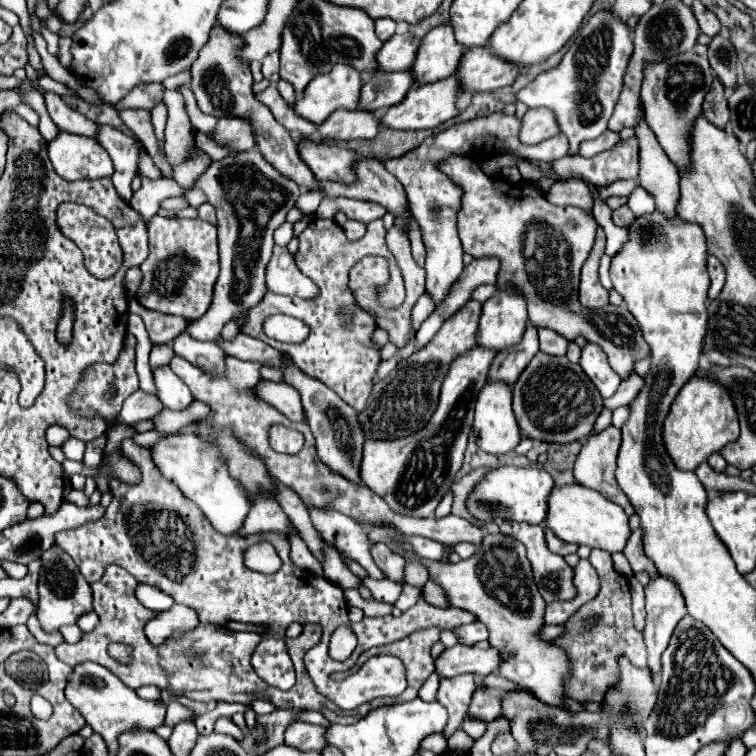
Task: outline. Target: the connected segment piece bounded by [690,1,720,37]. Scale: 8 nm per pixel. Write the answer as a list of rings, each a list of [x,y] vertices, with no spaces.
[[[694,1],[690,9],[692,9],[692,13],[694,13],[694,17],[696,17],[698,25],[700,25],[700,31],[704,35],[716,37],[720,33],[720,21],[718,21],[718,17],[710,9],[706,9],[700,1]]]

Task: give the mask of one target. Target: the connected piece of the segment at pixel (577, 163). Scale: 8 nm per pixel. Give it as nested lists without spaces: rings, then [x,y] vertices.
[[[636,137],[628,141],[618,141],[612,149],[596,157],[562,157],[552,165],[552,171],[562,177],[580,173],[584,179],[592,181],[596,187],[608,187],[620,179],[636,179]]]

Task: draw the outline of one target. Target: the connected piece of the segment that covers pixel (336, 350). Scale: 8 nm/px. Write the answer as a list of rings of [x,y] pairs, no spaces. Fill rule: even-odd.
[[[312,217],[308,227],[300,233],[300,249],[296,253],[296,265],[302,273],[312,277],[312,281],[320,287],[320,295],[316,299],[304,301],[300,297],[284,297],[266,293],[266,297],[250,309],[248,325],[244,325],[244,333],[256,339],[262,339],[270,347],[284,351],[292,357],[302,373],[308,377],[316,377],[324,385],[328,385],[340,399],[352,405],[356,411],[366,409],[366,401],[374,387],[374,375],[380,365],[380,349],[372,341],[372,333],[376,331],[376,321],[370,313],[358,307],[350,287],[348,287],[348,273],[350,269],[366,255],[382,255],[390,257],[386,241],[386,229],[382,219],[368,223],[368,231],[358,241],[348,241],[342,227],[338,227],[332,219]],[[286,313],[296,319],[302,319],[310,327],[310,335],[304,343],[280,343],[264,335],[262,323],[266,317]]]

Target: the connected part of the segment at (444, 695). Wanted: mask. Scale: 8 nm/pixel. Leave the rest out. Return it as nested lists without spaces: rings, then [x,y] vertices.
[[[456,675],[450,679],[448,677],[440,679],[440,689],[436,693],[436,701],[442,703],[450,715],[448,729],[444,729],[446,737],[460,727],[460,721],[464,721],[474,689],[476,689],[476,685],[474,685],[472,675]]]

